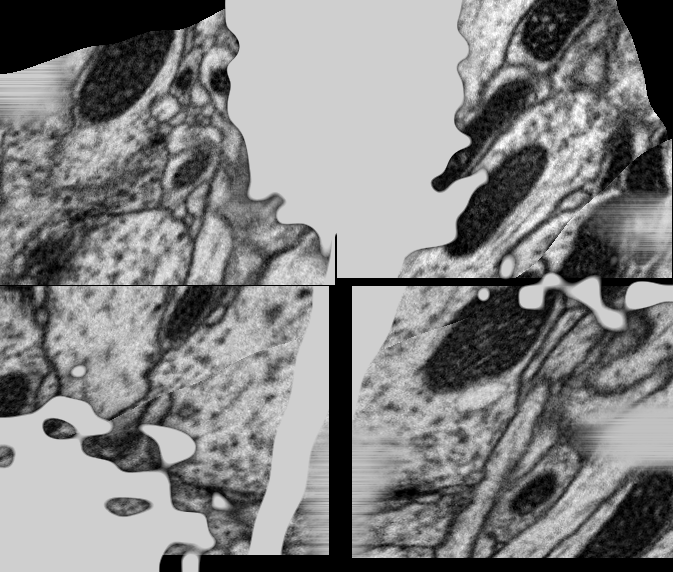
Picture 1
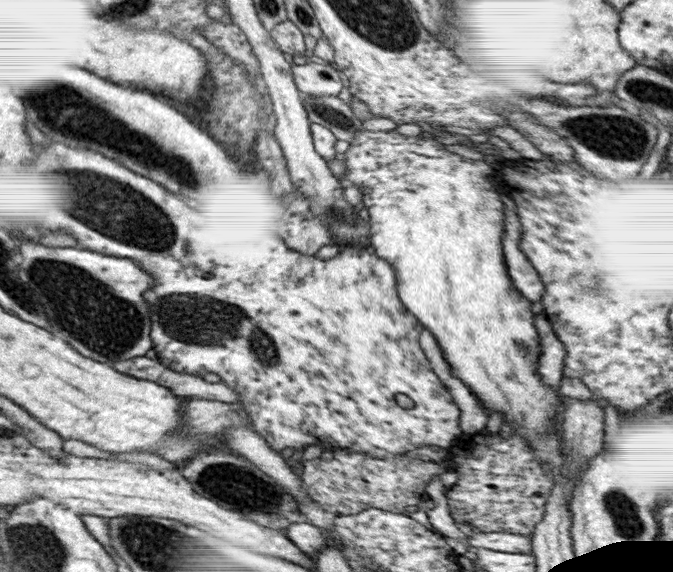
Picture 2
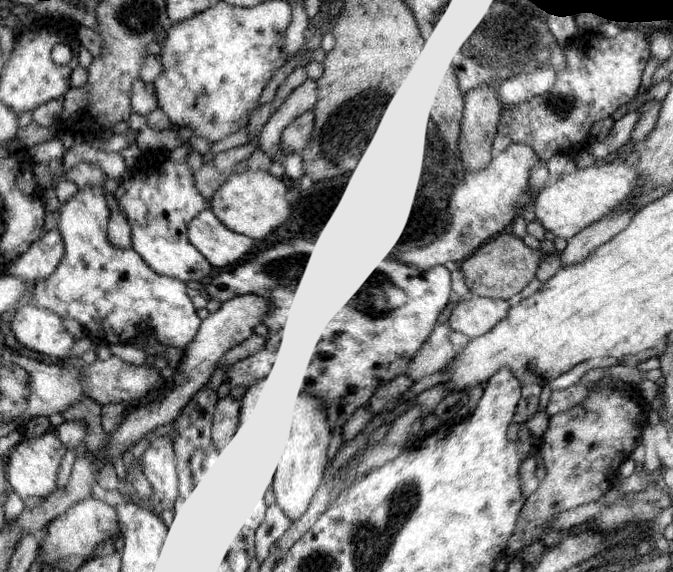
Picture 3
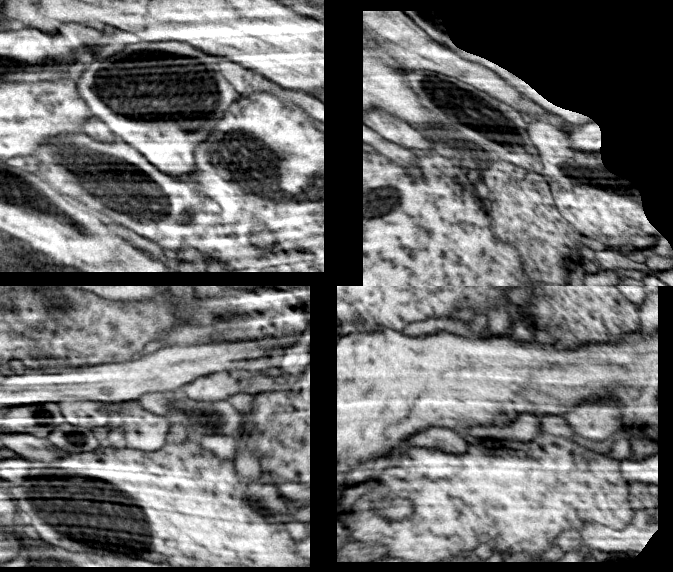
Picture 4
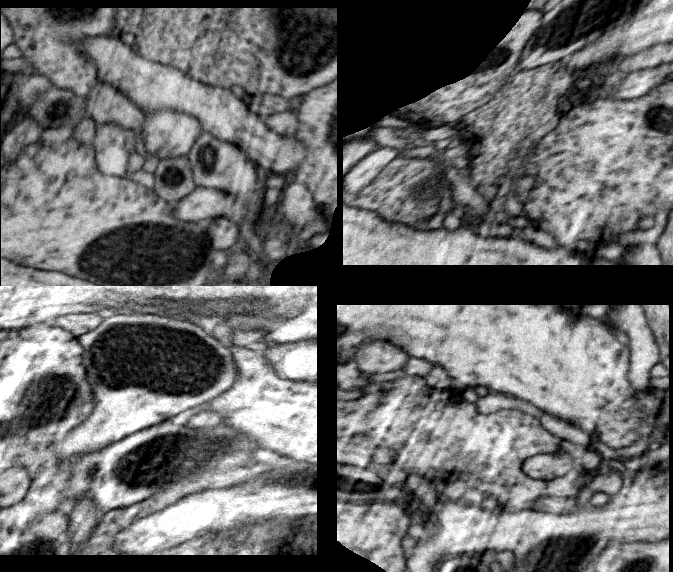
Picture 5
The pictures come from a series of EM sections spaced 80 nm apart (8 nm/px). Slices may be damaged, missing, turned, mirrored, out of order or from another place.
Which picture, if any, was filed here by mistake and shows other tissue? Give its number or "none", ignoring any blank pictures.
3

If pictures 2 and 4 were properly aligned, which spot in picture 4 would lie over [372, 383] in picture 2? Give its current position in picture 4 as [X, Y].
[455, 282]

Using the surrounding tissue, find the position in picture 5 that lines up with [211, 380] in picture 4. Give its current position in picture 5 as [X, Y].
[80, 70]

